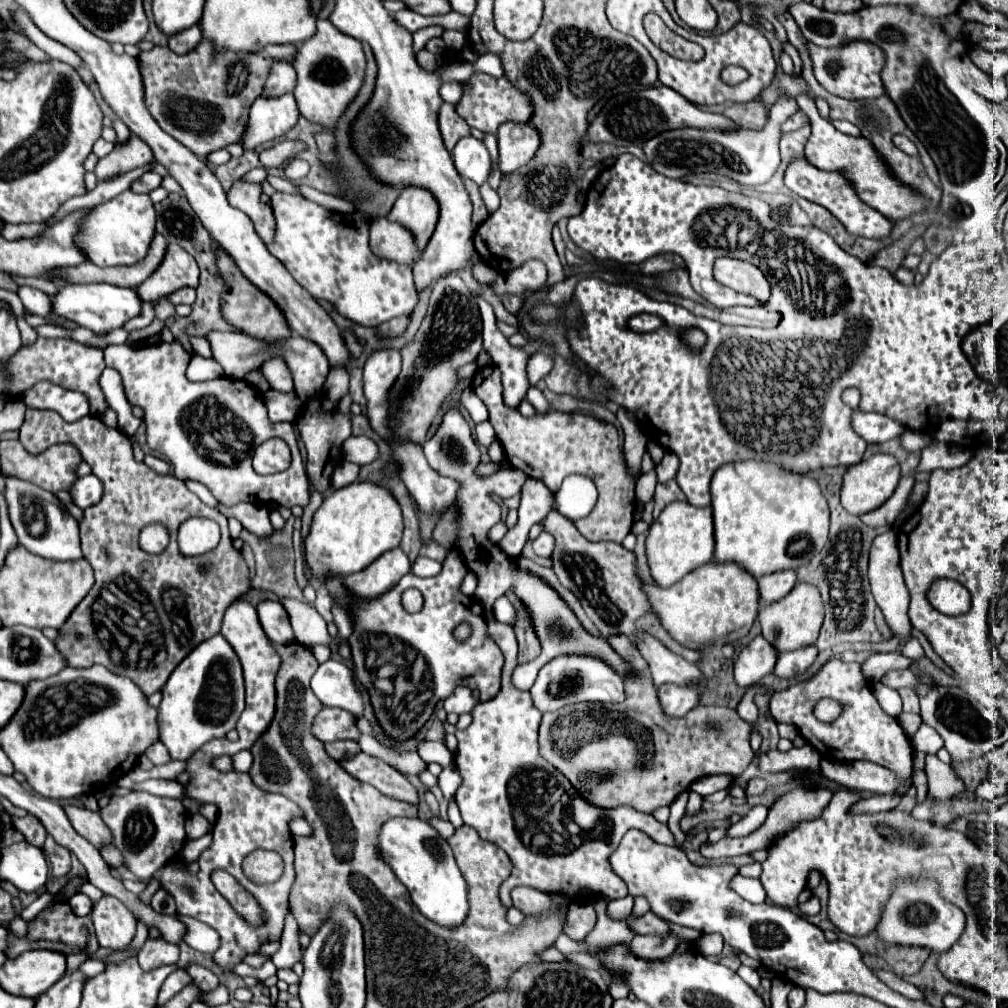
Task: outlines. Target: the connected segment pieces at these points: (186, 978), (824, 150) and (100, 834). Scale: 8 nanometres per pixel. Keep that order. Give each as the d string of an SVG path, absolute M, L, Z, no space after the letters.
M177 970L173 972L161 986L161 992L159 992L159 1000L157 1000L157 1006L163 1006L167 1000L171 1000L177 992L181 992L187 984L191 982L191 976L185 972L185 970Z
M807 92L797 94L795 100L797 100L799 108L811 110L813 134L805 146L805 152L803 152L803 156L807 158L809 164L813 164L815 168L825 170L825 172L841 172L853 184L857 196L889 220L901 220L901 218L907 218L909 214L917 212L917 206L921 204L921 200L917 198L917 192L911 190L909 186L901 184L897 178L889 176L891 174L889 168L879 160L879 154L865 138L841 134L831 122L823 120L815 108L815 100Z
M63 806L63 810L67 812L67 818L71 820L75 832L91 840L95 848L101 848L103 844L111 844L111 832L107 830L99 812L91 812L81 806Z

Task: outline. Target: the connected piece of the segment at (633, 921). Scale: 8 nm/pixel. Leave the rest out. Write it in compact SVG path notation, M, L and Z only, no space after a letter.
M647 912L647 914L639 916L639 918L627 916L625 922L627 922L627 926L629 926L635 934L639 935L665 935L665 932L669 932L667 922L663 922L663 920L661 920L657 914L653 914L653 912Z

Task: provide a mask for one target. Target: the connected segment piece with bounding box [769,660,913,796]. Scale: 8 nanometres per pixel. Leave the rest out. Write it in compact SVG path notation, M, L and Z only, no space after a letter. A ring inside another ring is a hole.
M839 660L827 662L823 670L811 680L797 682L781 692L773 692L769 700L769 710L777 722L797 726L801 736L823 758L835 760L835 762L841 762L841 760L875 762L897 776L897 780L901 782L899 792L897 792L899 796L903 796L909 790L911 774L913 774L913 748L911 748L909 736L903 732L897 718L891 718L889 714L883 712L883 708L879 706L879 702L875 700L871 692L869 682L863 678L857 662L851 662L851 664L845 664ZM821 698L833 698L841 702L843 712L847 714L841 714L839 718L835 718L833 724L817 720L813 710Z

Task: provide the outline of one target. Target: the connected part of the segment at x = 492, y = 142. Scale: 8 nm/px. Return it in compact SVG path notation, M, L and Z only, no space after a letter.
M485 133L484 139L483 139L485 145L487 146L487 149L489 150L493 166L491 169L491 172L496 170L498 168L498 147L497 147L497 138L495 134L491 133Z

